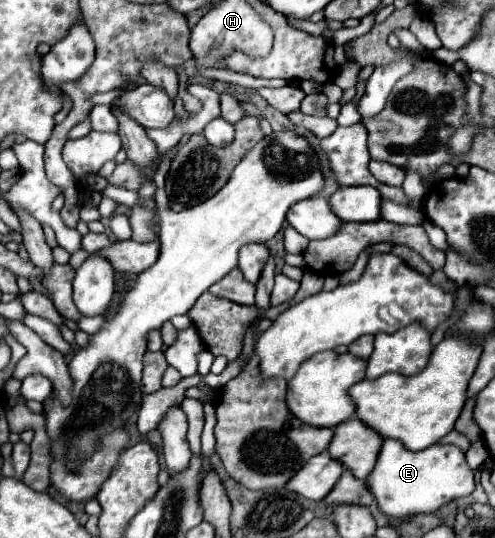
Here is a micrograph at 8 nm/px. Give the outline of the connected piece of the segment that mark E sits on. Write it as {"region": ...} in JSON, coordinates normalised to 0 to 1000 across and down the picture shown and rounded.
{"region":[[[778,818],[749,881],[737,892],[745,914],[762,929],[766,952],[786,963],[830,963],[842,955],[875,955],[891,941],[947,922],[960,911],[956,874],[939,859],[939,844],[919,829],[859,833],[851,840],[822,836],[806,818]]]}

